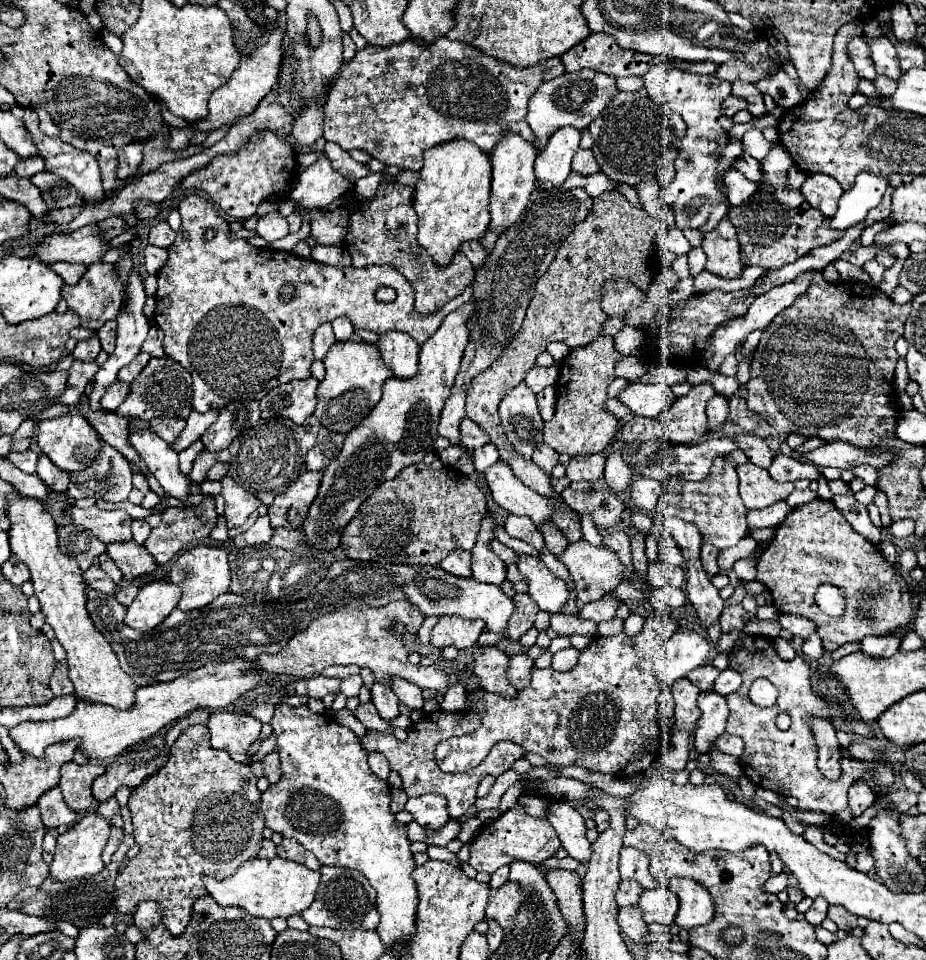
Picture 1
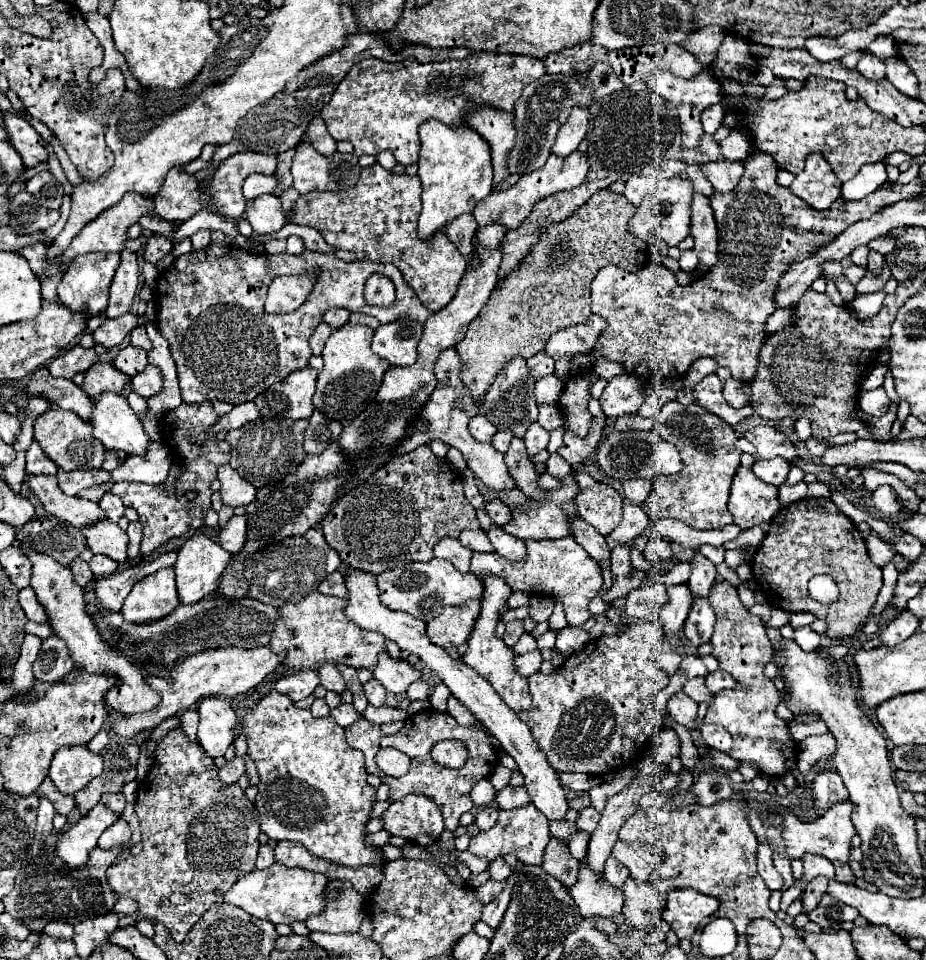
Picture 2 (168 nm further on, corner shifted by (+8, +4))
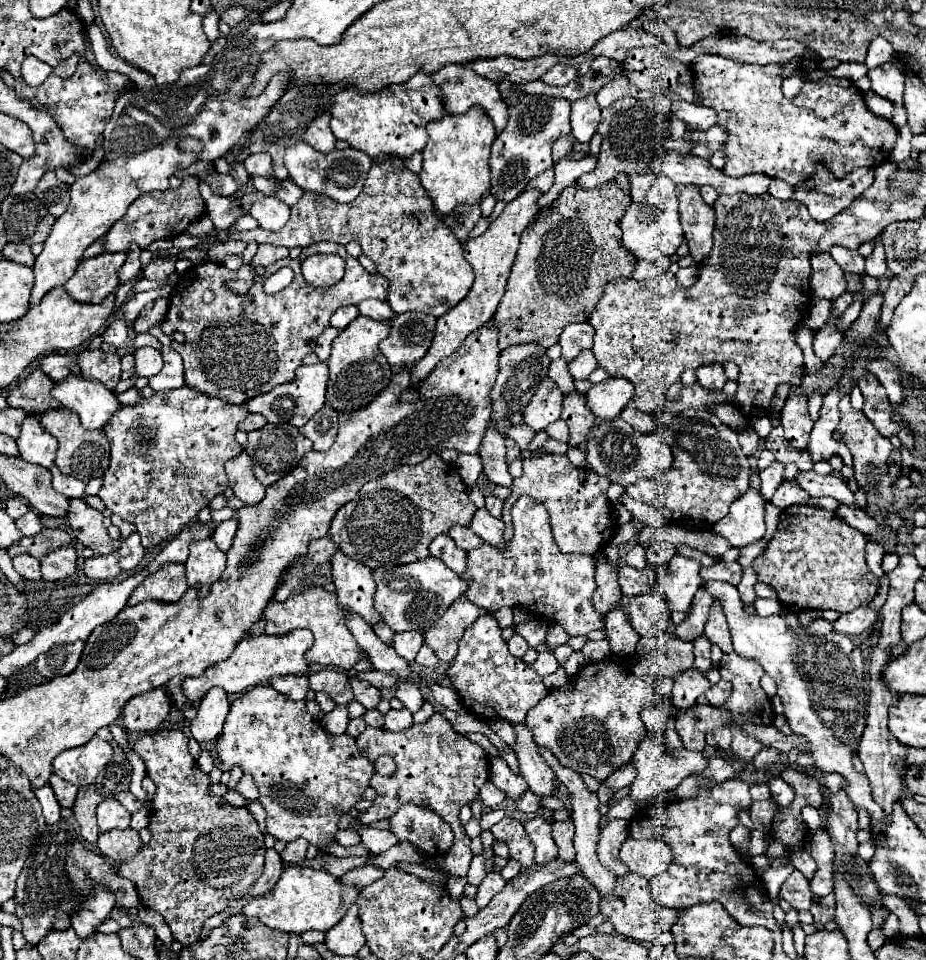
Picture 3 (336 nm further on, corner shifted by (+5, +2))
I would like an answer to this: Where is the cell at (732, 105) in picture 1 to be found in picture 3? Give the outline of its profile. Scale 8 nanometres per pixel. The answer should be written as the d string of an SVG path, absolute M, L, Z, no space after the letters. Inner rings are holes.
M673 102L673 114L685 122L691 130L707 130L717 124L717 112L707 106L697 106L691 102Z

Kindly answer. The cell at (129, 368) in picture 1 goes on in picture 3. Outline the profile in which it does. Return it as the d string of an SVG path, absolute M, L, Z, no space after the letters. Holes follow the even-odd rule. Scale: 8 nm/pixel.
M141 348L135 350L135 374L151 378L159 374L163 368L163 358L161 352L155 348Z

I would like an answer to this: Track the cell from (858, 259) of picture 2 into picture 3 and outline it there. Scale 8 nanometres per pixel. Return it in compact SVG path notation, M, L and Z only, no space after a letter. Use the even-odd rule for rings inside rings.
M835 246L829 250L833 260L845 270L845 272L851 272L851 274L863 274L865 272L865 258L859 256L857 250L847 250L847 248L841 248L841 246Z

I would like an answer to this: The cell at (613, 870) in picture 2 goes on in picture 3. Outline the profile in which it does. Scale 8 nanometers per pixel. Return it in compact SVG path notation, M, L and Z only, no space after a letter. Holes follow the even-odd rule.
M609 820L601 826L601 840L597 844L597 856L605 868L615 876L625 876L629 868L619 860L619 848L627 838L627 820Z

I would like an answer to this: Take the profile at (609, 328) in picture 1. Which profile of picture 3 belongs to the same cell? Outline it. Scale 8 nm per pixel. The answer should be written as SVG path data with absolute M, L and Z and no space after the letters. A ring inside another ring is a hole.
M589 322L565 326L563 334L559 336L559 344L563 348L563 358L569 362L583 348L591 348L593 346L593 336L595 336L595 332L593 332L593 328L591 328Z

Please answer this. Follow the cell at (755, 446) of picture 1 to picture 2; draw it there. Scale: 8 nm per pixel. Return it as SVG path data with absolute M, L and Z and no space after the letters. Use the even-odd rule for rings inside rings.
M756 426L744 432L744 438L748 438L754 444L756 460L770 460L776 456L794 460L798 456L796 446L784 434L780 434L774 426Z

